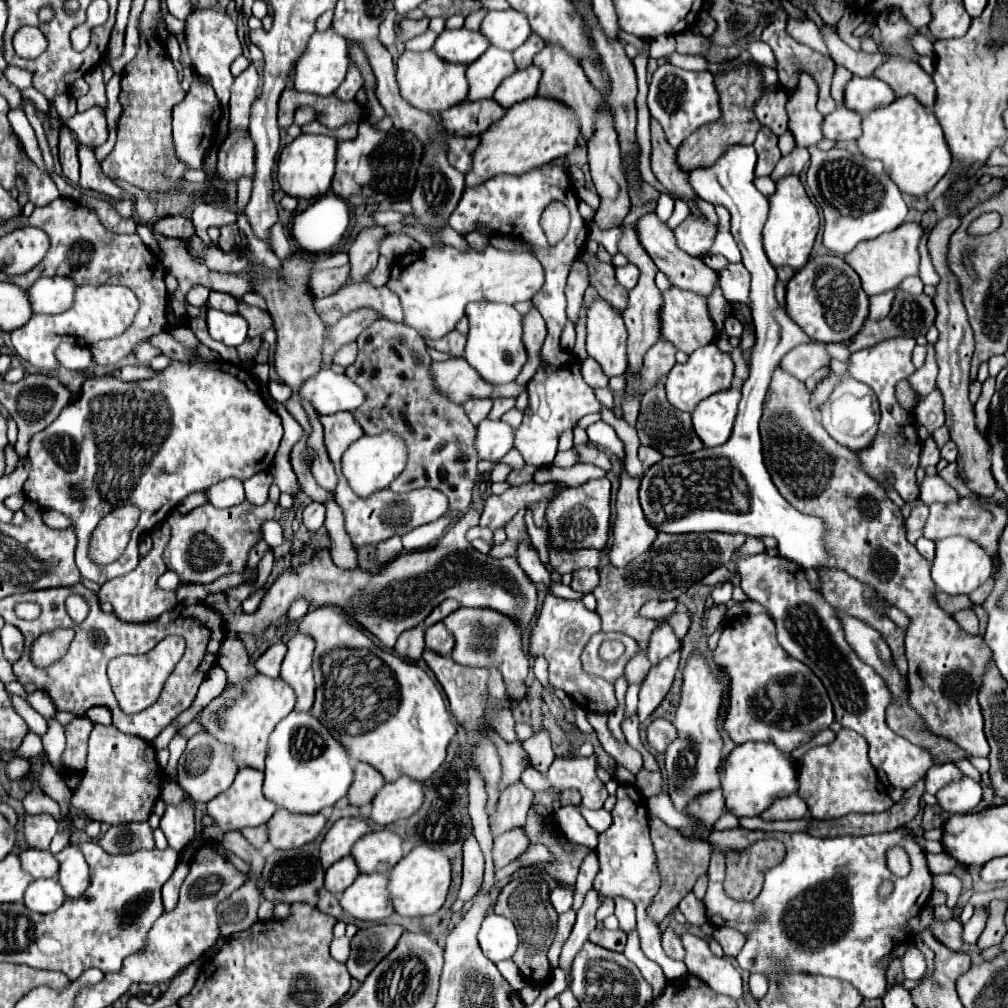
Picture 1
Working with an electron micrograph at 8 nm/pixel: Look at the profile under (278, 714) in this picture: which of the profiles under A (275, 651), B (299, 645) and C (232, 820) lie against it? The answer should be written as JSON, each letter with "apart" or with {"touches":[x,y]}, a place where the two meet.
{"A":{"touches":[267,675]},"B":{"touches":[291,688]},"C":{"touches":[252,767]}}

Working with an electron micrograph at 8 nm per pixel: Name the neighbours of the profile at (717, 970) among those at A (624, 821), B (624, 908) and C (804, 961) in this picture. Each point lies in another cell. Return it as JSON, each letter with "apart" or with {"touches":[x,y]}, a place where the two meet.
{"A":{"touches":[685,965]},"B":"apart","C":{"touches":[737,965]}}

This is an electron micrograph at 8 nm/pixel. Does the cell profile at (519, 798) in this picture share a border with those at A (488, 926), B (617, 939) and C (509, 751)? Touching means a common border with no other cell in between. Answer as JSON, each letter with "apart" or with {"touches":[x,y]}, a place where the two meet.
{"A":"apart","B":"apart","C":{"touches":[510,784]}}

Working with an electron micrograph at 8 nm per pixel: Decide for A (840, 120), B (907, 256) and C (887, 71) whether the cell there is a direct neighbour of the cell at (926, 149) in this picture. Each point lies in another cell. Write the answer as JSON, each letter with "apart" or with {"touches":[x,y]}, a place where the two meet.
{"A":{"touches":[861,128]},"B":"apart","C":{"touches":[917,100]}}

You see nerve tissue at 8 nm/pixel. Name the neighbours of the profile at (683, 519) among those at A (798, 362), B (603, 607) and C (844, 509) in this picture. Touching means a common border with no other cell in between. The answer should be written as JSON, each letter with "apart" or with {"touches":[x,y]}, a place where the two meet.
{"A":{"touches":[793,348]},"B":{"touches":[704,531]},"C":{"touches":[777,487]}}

